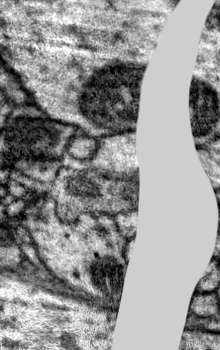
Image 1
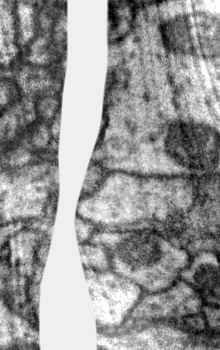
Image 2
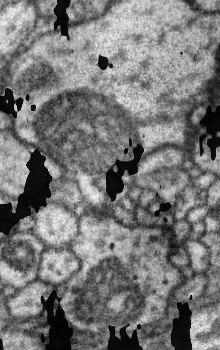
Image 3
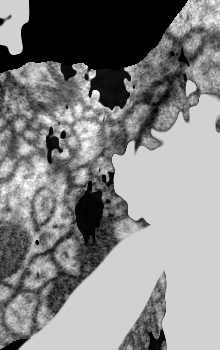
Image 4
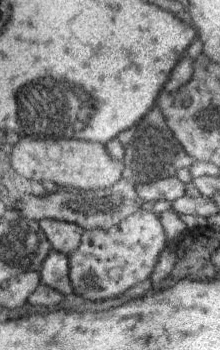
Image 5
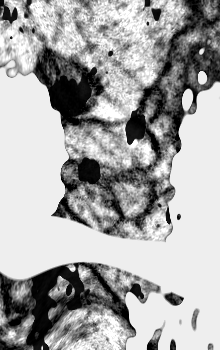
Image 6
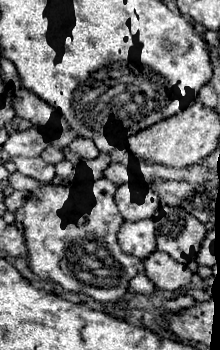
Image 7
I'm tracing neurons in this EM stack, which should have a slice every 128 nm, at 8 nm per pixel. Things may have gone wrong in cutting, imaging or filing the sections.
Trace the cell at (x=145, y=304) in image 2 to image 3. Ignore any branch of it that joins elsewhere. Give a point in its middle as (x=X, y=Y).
(x=58, y=266)

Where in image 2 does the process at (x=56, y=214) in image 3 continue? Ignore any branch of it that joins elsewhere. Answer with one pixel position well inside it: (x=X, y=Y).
(x=146, y=260)

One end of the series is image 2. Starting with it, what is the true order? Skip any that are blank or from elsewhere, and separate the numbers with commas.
2, 6, 5, 1, 4, 7, 3

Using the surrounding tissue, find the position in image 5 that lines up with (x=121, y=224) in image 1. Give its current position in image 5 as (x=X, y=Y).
(x=75, y=231)

